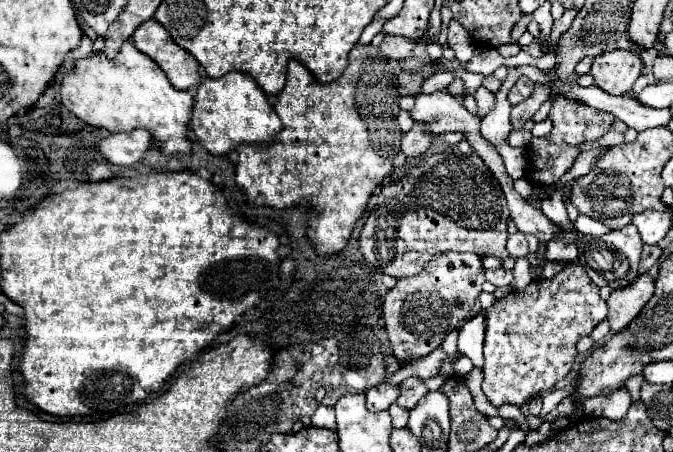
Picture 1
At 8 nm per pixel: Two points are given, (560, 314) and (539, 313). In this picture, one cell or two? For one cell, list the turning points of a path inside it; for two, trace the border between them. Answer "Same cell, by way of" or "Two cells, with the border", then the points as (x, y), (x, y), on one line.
Same cell, by way of (550, 313)

